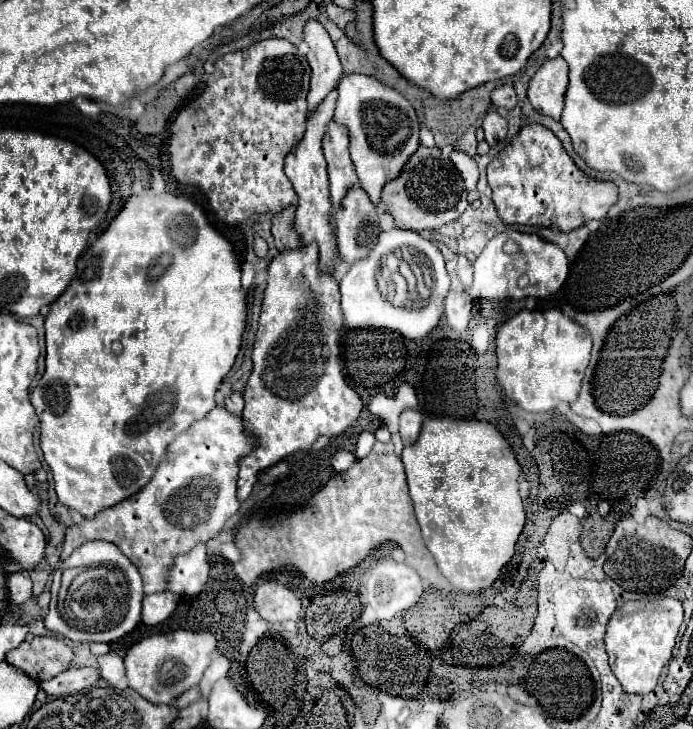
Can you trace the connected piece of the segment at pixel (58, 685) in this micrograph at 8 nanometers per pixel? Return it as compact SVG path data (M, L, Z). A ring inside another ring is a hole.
M70 667L64 673L56 675L50 681L38 683L40 689L48 695L48 699L56 699L56 697L68 697L74 693L80 693L88 687L94 687L100 683L100 675L96 669L92 667Z

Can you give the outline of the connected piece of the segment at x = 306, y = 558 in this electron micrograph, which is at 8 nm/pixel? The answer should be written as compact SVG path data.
M376 443L368 457L354 461L348 471L334 475L298 511L280 517L252 519L242 525L234 537L242 555L240 561L234 563L234 573L242 583L252 585L264 573L287 568L300 571L304 579L312 583L326 583L356 567L374 547L386 541L396 543L406 553L406 563L434 589L452 591L424 547L408 497L404 465L394 453L394 445Z

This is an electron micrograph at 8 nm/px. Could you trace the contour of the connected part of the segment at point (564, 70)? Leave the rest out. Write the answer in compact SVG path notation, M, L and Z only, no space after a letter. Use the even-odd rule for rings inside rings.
M562 57L548 59L530 79L528 99L538 113L560 119L566 87L568 87L568 65L564 63Z

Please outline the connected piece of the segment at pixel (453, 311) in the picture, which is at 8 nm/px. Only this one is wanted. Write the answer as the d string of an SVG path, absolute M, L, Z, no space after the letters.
M450 293L446 297L446 319L448 325L456 331L464 331L470 321L472 301L466 293Z

